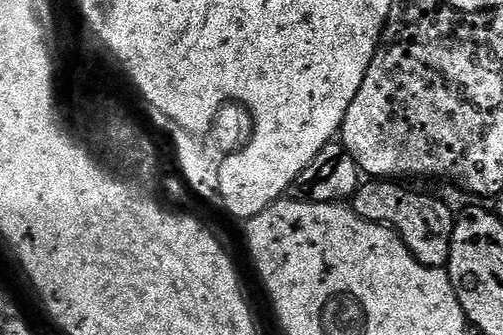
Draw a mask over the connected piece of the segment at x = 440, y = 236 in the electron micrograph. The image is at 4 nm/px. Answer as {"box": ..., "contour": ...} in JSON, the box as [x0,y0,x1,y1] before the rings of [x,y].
{"box":[349,180,456,267],"contour":[[[395,180],[364,181],[349,199],[349,205],[357,216],[361,216],[361,220],[388,226],[395,231],[421,264],[446,267],[453,240],[456,211],[451,211],[441,199],[434,198],[431,194],[418,194],[417,191],[406,190],[403,186],[406,185]]]}

